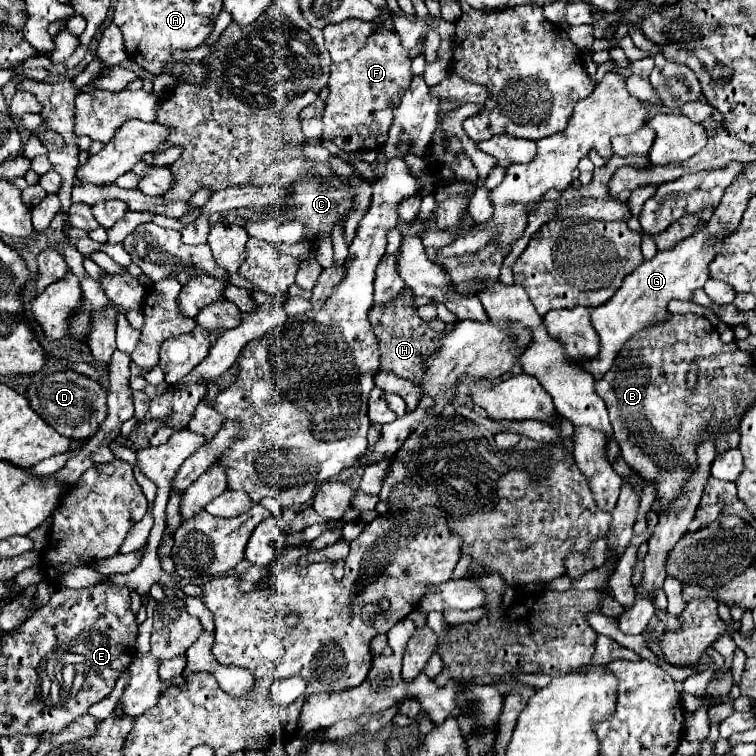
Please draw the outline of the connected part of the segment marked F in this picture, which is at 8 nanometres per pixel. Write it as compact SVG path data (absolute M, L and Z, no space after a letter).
M384 27L372 31L366 39L366 45L360 47L352 59L330 67L330 95L322 115L322 137L330 139L346 153L382 149L384 141L388 141L388 129L394 121L392 109L398 103L398 93L408 87L412 79L410 63L412 59L408 49L402 47L396 31Z

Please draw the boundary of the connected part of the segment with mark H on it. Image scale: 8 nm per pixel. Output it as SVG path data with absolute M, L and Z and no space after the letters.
M406 287L402 295L388 303L388 305L374 305L370 309L370 323L372 331L380 343L380 371L384 373L394 373L402 379L408 379L416 383L422 377L422 363L434 355L434 351L440 349L442 339L444 339L444 323L440 319L436 321L422 321L416 305L414 305L414 293Z

